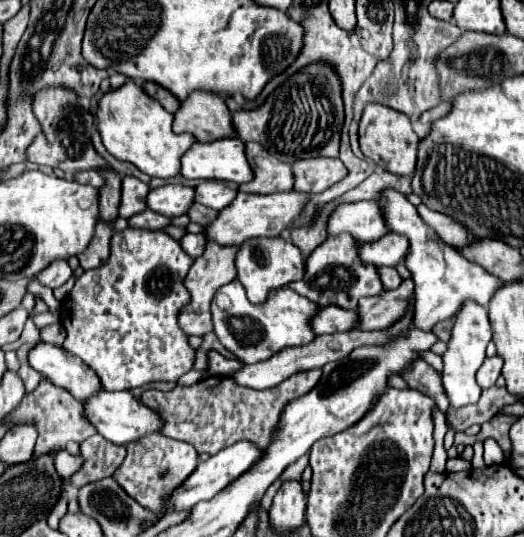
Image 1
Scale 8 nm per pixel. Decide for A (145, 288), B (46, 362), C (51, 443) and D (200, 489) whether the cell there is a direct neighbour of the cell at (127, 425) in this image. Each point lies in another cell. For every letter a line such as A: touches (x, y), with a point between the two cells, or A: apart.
A: touches (116, 390)
B: touches (92, 394)
C: touches (86, 419)
D: apart

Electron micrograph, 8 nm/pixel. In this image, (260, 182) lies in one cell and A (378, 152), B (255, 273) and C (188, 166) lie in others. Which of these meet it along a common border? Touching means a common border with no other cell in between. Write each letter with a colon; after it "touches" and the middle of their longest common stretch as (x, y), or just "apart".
A: apart
B: apart
C: touches (248, 164)

